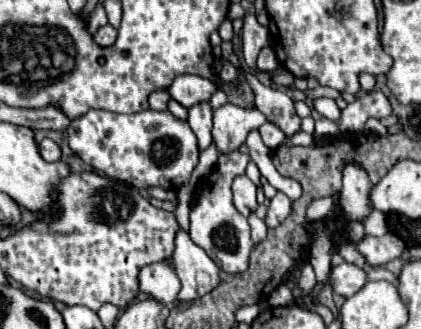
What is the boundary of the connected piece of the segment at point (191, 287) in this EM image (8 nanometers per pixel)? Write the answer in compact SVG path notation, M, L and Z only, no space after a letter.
M182 229L176 235L176 249L172 261L174 271L182 283L178 301L200 299L218 287L220 267Z

